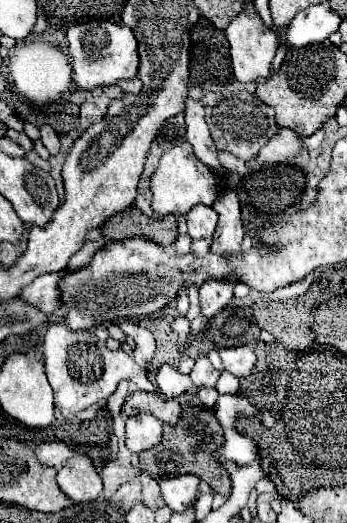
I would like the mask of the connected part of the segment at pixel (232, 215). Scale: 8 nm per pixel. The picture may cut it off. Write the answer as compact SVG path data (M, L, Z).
M228 189L212 207L220 217L218 227L214 231L212 251L216 255L240 255L240 243L246 233L240 221L240 203L236 191Z

